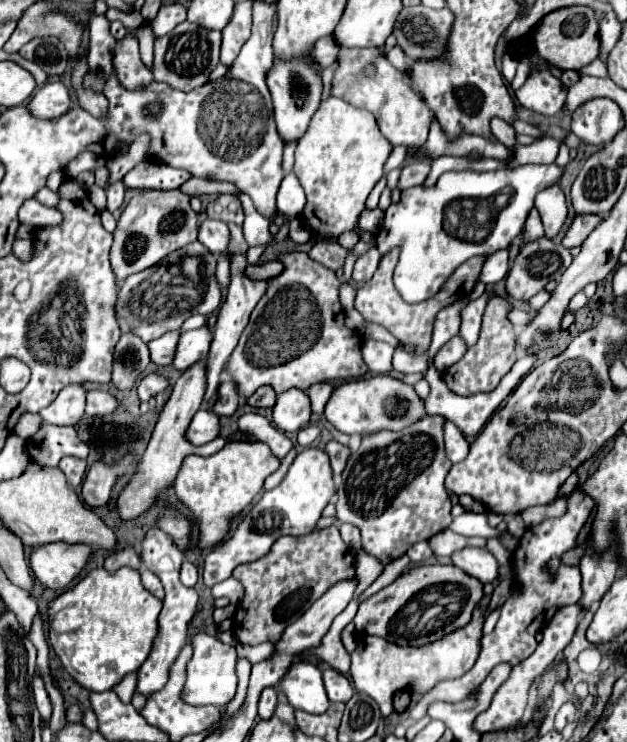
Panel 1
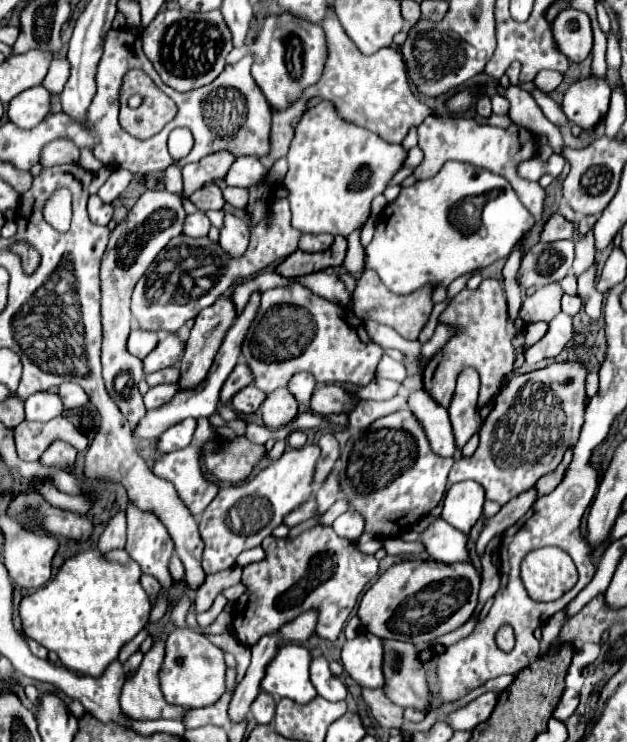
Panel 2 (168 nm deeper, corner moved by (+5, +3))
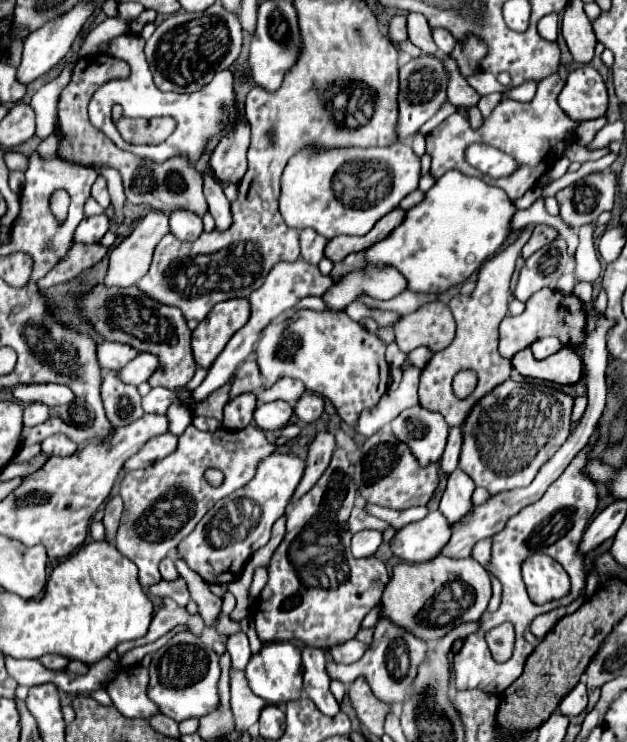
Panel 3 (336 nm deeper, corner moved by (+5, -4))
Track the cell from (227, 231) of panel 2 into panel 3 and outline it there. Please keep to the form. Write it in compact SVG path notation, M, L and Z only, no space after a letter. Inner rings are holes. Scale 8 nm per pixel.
M204 176L204 194L208 210L216 220L218 232L226 232L232 226L232 210L230 210L230 200L224 196L222 184L210 176Z

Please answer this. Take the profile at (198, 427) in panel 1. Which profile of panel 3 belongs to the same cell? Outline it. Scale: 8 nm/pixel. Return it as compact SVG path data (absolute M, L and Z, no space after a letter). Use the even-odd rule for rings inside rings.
M170 432L160 434L160 436L152 438L150 442L146 442L146 446L142 446L142 450L138 450L138 454L128 458L124 468L126 470L146 468L146 466L154 464L156 460L162 460L168 454L172 454L176 448L178 448L178 436L176 434L170 434Z

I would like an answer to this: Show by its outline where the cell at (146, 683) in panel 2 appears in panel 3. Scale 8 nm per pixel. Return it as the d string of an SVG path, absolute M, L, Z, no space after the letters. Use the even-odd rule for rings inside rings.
M134 666L118 672L118 678L110 682L108 694L122 716L150 720L160 710L146 696L146 688L148 688L148 668Z

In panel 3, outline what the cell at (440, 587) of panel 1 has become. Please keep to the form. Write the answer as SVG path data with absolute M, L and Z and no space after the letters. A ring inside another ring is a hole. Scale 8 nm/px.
M438 556L434 562L394 566L392 578L386 584L380 598L380 618L388 618L394 626L410 632L412 636L432 642L444 638L460 624L476 622L490 602L490 578L488 572L472 558L456 560Z

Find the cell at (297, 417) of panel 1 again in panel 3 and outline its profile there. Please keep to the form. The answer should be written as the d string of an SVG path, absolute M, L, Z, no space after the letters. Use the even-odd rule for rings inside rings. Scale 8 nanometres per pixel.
M276 400L276 402L260 404L254 412L254 422L258 424L260 430L274 432L274 430L282 430L284 426L288 426L292 416L294 416L294 406L288 402Z

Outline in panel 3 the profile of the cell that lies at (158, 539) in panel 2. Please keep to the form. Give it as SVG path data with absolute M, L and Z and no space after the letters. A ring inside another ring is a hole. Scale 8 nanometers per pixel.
M250 424L242 430L218 430L202 432L196 426L188 426L178 438L178 450L164 460L154 462L146 470L128 472L122 480L120 496L124 500L124 512L116 536L116 546L120 554L130 558L138 567L138 578L144 589L160 581L158 564L174 552L182 538L186 538L200 518L222 498L234 490L246 486L258 468L258 462L276 452L262 430ZM218 468L224 472L224 482L218 488L208 486L204 480L204 470Z

